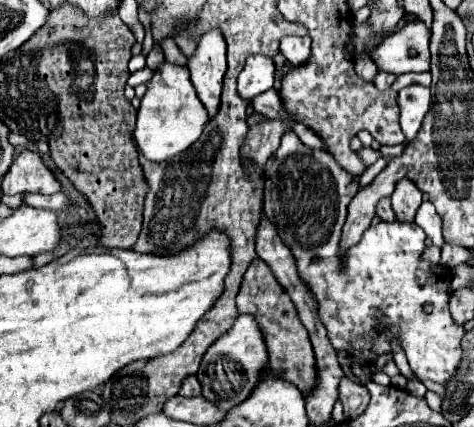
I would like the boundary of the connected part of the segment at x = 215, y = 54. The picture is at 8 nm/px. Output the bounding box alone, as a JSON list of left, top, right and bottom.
[188,29,226,117]

